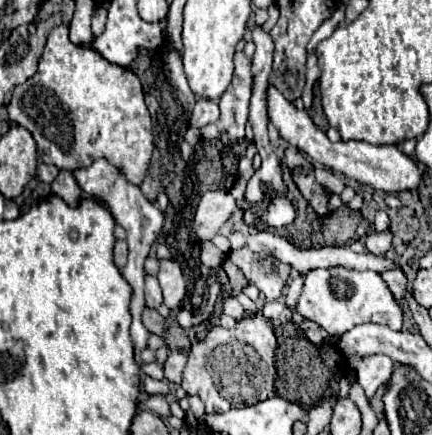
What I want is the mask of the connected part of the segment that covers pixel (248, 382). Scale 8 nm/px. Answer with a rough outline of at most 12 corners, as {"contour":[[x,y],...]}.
{"contour":[[261,311],[192,345],[183,389],[205,413],[273,393],[275,339]]}

